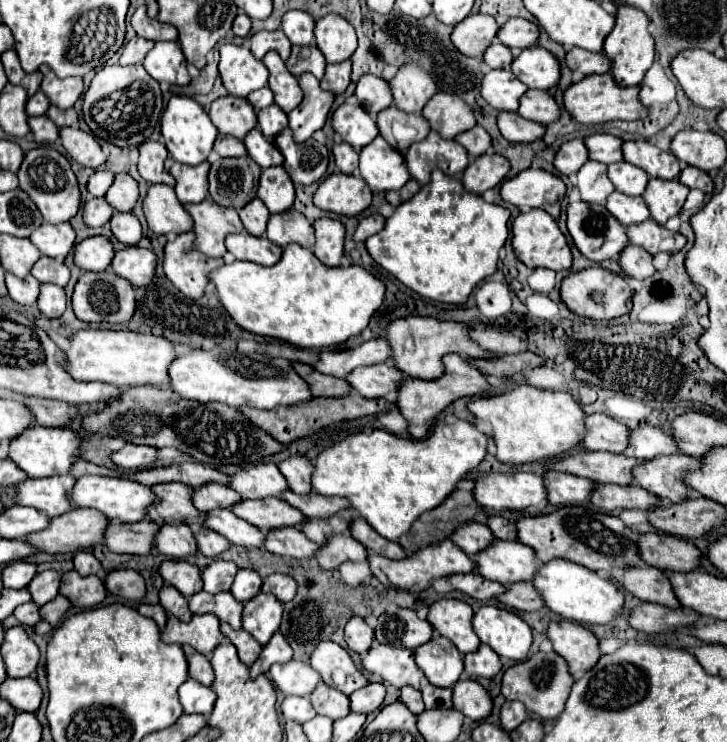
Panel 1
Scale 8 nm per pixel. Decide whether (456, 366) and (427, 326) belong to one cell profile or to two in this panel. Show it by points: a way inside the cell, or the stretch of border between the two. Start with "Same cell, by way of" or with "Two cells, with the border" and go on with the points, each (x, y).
Two cells, with the border (406, 377), (421, 380), (434, 380), (441, 377), (444, 372), (442, 359), (447, 354), (458, 354), (471, 359)

